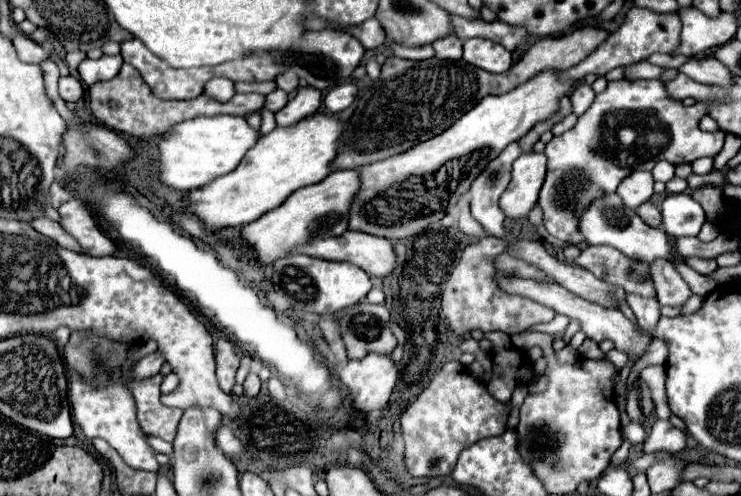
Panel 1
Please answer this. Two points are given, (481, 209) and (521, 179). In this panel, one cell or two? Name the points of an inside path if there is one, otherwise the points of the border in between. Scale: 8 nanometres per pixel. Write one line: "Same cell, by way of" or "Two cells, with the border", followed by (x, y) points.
Two cells, with the border (505, 214), (500, 207), (499, 200), (510, 184), (512, 165), (523, 152)

